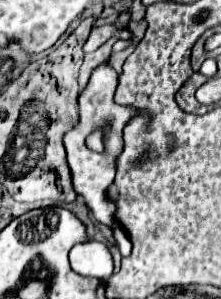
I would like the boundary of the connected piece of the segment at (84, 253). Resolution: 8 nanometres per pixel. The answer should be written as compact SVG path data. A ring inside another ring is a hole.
M79 242L71 248L69 254L71 268L77 274L93 276L107 282L113 273L114 265L111 253L104 251L101 242Z

